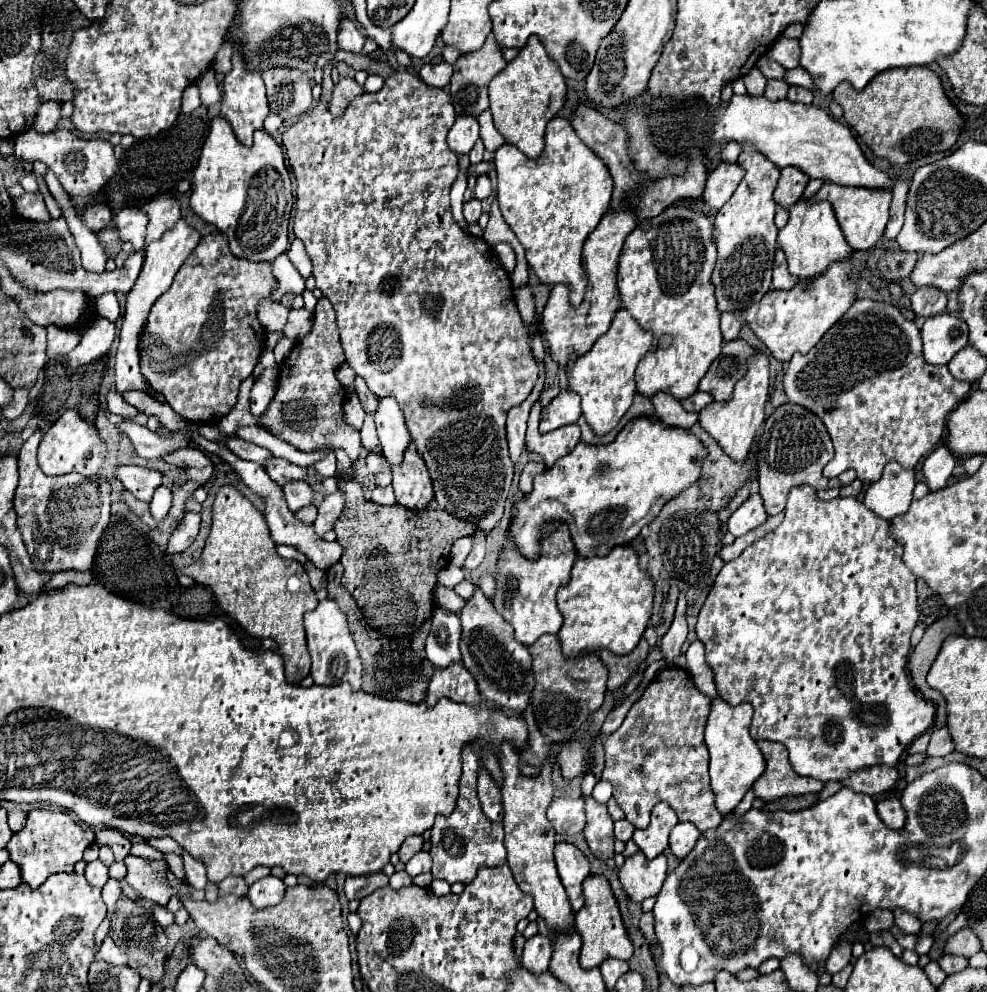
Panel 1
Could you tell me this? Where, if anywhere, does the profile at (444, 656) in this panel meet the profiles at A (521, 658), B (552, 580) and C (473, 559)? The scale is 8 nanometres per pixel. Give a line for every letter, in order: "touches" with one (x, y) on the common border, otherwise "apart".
A: touches (460, 637)
B: apart
C: apart

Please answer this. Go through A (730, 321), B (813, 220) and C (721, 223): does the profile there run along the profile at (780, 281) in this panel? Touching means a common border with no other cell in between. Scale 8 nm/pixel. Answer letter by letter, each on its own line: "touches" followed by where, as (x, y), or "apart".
A: apart
B: touches (787, 265)
C: touches (772, 268)

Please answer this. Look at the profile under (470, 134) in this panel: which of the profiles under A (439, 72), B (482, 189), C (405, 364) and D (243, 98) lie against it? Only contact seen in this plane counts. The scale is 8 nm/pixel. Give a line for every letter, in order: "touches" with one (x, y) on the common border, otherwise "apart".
A: apart
B: apart
C: touches (446, 137)
D: apart

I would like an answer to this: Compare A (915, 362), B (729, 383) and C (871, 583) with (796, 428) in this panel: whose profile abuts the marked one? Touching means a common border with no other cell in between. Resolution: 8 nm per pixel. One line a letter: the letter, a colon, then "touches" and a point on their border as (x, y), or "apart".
A: touches (826, 431)
B: apart
C: touches (793, 487)

